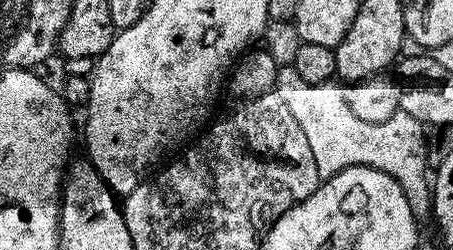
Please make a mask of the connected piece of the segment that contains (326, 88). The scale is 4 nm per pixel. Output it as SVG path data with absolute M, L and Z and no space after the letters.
M293 65L279 67L277 89L292 111L292 116L307 135L321 179L335 176L340 170L352 168L354 165L366 165L388 174L397 182L405 194L415 221L422 222L422 219L431 215L433 191L428 167L427 131L418 119L400 110L384 123L363 122L352 113L343 85L332 80L316 84L306 83Z

